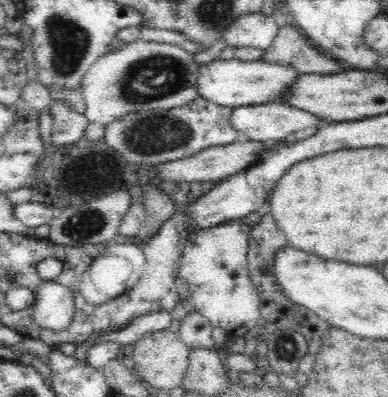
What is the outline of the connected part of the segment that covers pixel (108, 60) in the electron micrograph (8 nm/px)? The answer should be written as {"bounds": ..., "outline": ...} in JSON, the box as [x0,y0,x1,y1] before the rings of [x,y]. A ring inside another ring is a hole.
{"bounds":[81,40,200,125],"outline":[[[137,40],[101,56],[83,76],[81,92],[87,121],[111,125],[130,112],[171,110],[195,101],[200,64],[175,44]]]}

